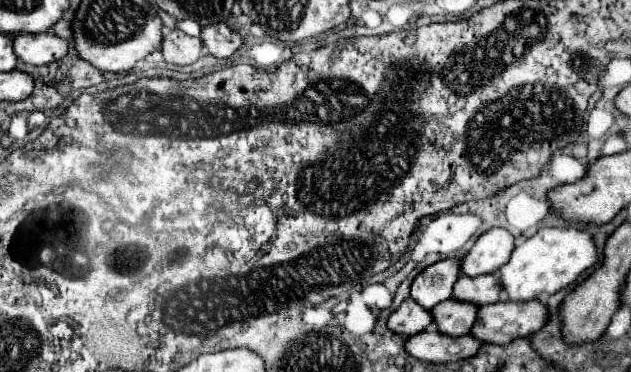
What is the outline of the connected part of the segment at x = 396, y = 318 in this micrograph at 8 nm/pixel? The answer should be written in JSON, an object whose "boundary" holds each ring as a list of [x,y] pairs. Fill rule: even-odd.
{"boundary":[[[405,299],[397,311],[387,317],[387,327],[397,335],[417,335],[427,325],[431,325],[431,313],[419,307],[413,299]]]}

